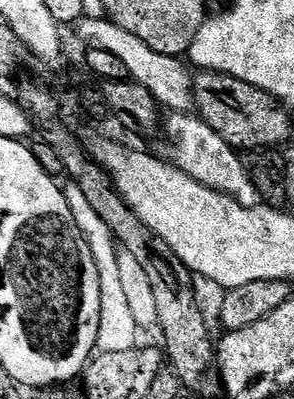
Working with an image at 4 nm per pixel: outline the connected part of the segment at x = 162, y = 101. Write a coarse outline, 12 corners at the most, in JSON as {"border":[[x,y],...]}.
{"border":[[85,16],[89,47],[126,64],[165,111],[192,114],[193,71],[107,17]]}

